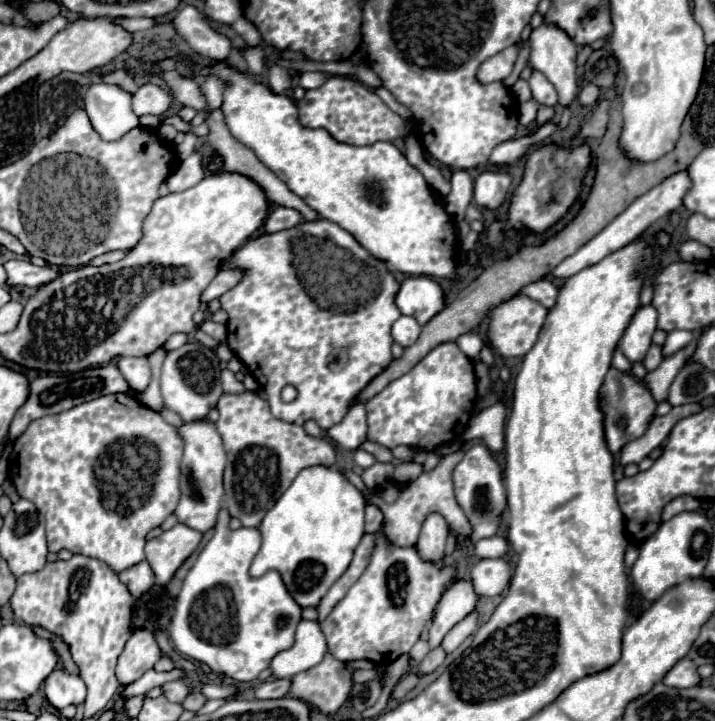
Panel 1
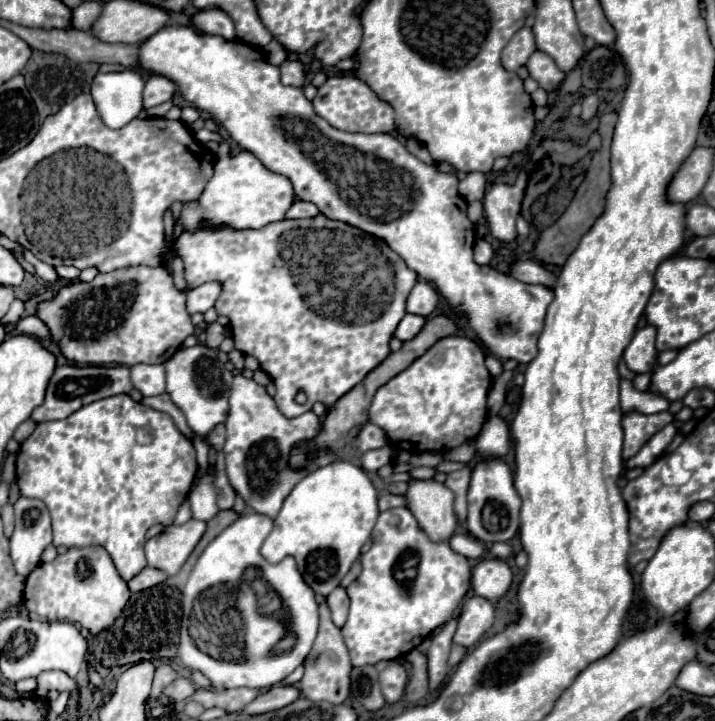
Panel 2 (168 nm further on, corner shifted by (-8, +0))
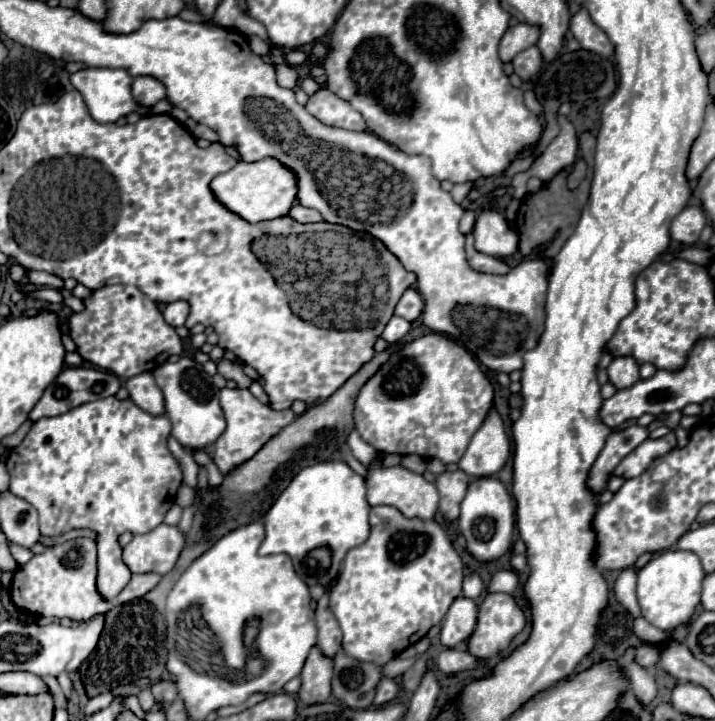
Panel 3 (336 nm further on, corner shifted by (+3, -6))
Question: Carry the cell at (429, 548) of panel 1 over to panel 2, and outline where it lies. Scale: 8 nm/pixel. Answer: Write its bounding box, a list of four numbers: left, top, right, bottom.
[404,477,456,541]

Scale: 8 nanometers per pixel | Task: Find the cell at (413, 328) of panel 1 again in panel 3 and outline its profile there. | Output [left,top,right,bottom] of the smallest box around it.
[381,315,411,345]

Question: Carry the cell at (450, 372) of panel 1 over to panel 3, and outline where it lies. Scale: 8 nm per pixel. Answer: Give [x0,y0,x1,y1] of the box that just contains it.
[355,335,493,463]

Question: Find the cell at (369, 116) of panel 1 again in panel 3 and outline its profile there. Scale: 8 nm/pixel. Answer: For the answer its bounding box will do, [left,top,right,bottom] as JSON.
[305,89,367,131]

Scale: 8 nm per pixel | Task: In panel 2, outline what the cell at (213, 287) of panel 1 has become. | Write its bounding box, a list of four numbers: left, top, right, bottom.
[186,283,220,315]

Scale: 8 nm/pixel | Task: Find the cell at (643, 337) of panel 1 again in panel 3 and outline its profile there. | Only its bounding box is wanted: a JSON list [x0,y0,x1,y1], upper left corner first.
[607,355,641,389]

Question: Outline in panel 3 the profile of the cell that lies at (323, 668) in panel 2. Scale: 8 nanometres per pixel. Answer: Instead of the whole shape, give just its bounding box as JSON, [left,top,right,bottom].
[299,645,333,705]

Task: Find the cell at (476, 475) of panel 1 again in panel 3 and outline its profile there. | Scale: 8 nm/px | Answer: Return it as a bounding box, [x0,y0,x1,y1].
[459,477,515,561]

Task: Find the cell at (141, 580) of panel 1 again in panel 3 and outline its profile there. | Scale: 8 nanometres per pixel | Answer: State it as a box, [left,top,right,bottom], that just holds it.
[117,573,161,603]

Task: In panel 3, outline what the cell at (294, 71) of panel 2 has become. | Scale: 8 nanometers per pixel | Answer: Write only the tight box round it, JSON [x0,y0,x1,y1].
[275,63,297,89]

